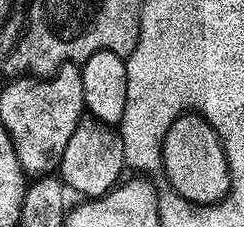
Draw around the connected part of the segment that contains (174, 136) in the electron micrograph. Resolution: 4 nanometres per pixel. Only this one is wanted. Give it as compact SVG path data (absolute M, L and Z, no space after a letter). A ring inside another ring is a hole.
M189 112L170 123L162 143L162 159L165 182L182 199L195 205L204 205L204 197L208 197L208 205L216 205L228 194L228 164L220 136L199 113Z

